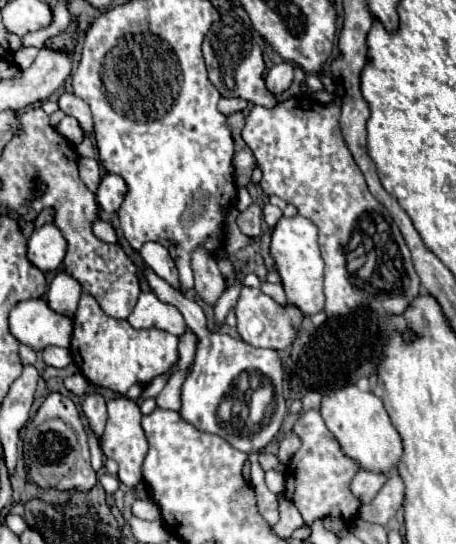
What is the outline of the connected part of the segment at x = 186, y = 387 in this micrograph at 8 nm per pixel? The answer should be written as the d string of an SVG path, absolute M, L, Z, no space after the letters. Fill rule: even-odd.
M182 295L182 303L176 309L184 315L188 327L198 337L194 367L182 385L182 405L180 405L178 415L186 423L194 425L198 431L216 433L216 435L224 437L232 447L236 447L244 453L258 453L274 439L274 435L278 433L278 429L282 425L284 413L286 413L286 405L284 405L284 397L282 397L282 373L284 371L282 371L282 361L280 361L278 353L274 349L256 349L256 347L244 343L242 339L236 339L236 337L220 333L220 331L210 331L206 327L200 305L184 295ZM250 371L258 371L258 373L266 375L274 385L274 403L276 403L274 413L270 417L270 423L266 427L260 427L258 431L252 431L250 427L246 427L246 419L248 419L246 403L232 397L234 379L240 373L250 373ZM236 405L242 405L242 407L236 407Z

